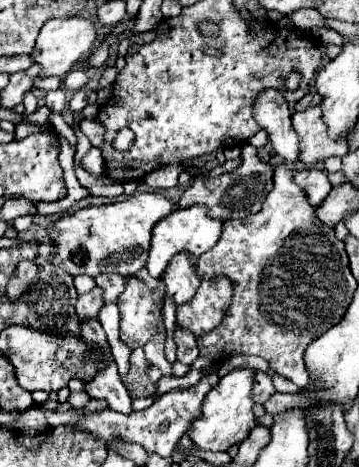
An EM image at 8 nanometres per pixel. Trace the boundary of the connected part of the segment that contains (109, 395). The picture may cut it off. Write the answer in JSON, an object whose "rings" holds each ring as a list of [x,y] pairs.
{"rings":[[[113,357],[109,359],[109,367],[105,367],[105,371],[101,371],[101,375],[97,375],[93,381],[85,383],[85,391],[93,399],[107,401],[109,409],[113,409],[113,411],[119,411],[119,413],[131,411],[131,397],[117,373],[117,365],[115,365]]]}

